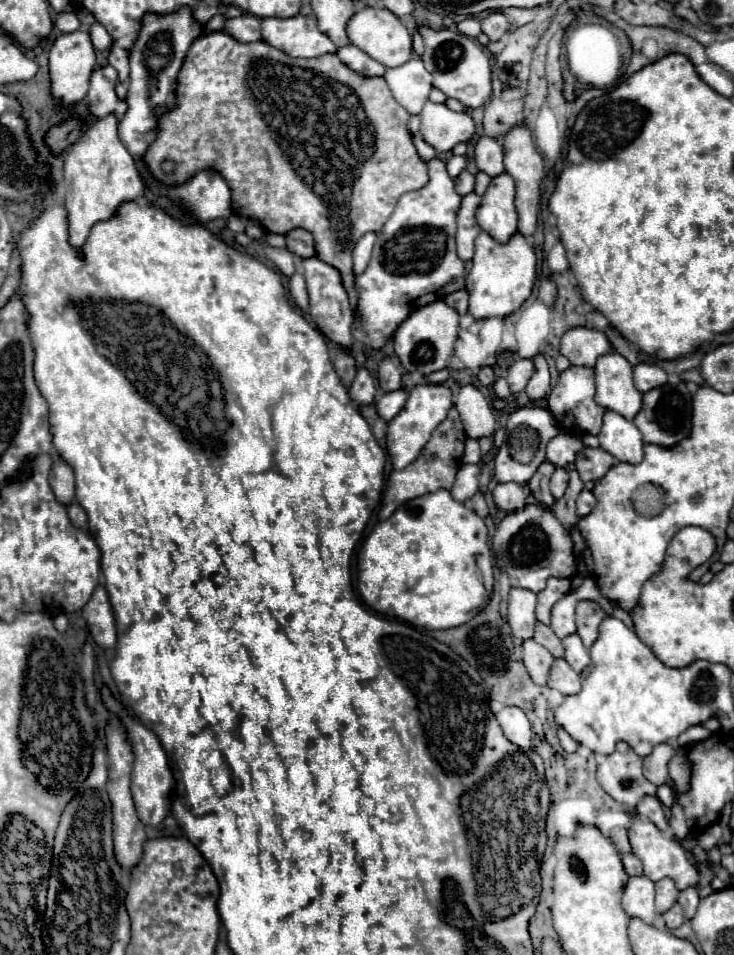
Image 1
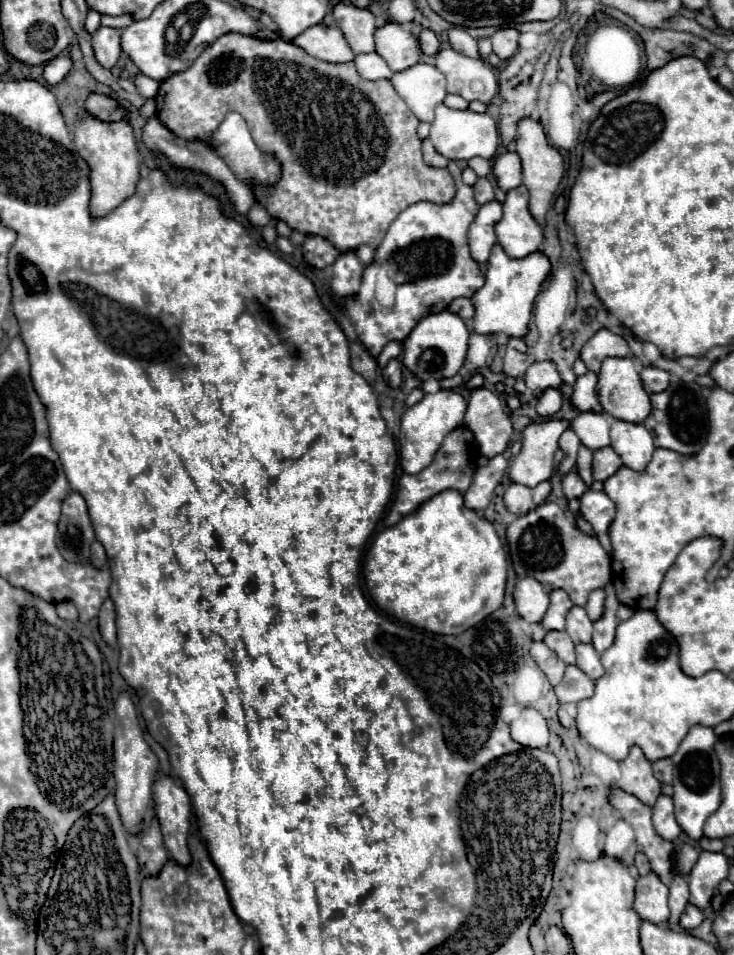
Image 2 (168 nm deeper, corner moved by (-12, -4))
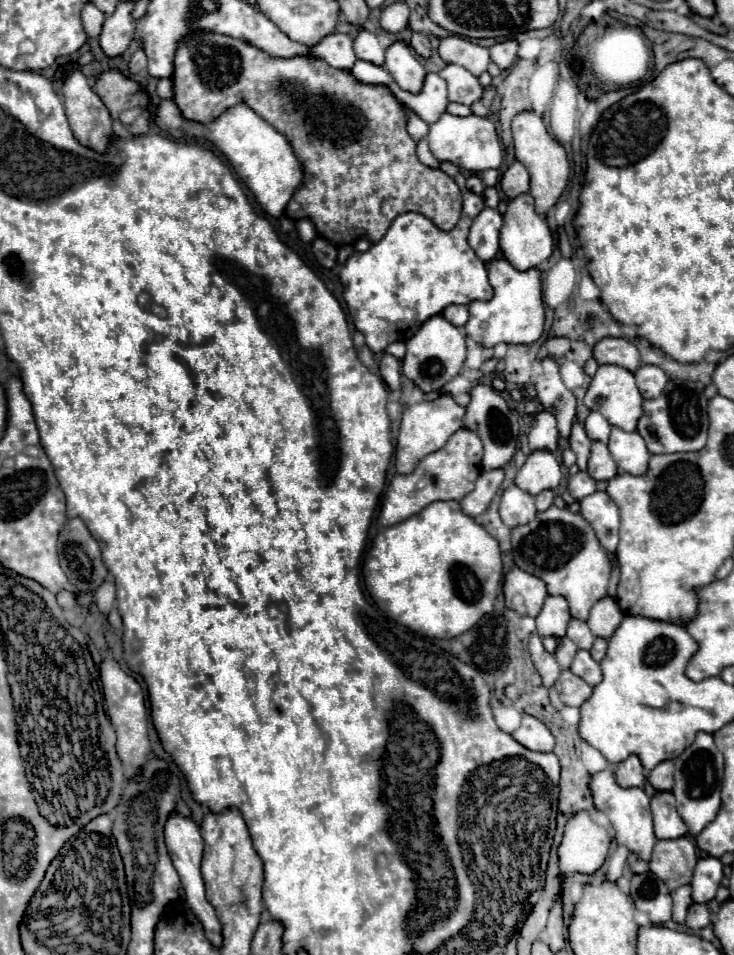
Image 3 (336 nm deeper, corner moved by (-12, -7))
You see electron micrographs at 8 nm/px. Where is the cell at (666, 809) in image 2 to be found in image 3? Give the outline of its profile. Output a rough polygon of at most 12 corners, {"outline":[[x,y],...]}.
{"outline":[[672,792],[650,800],[658,840],[688,832]]}

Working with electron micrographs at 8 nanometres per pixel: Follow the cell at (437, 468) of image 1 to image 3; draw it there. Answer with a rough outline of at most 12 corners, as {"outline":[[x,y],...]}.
{"outline":[[476,432],[396,474],[378,524],[394,526],[436,500],[462,500],[482,472]]}

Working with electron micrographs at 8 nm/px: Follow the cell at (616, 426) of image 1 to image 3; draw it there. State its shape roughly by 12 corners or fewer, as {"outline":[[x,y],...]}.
{"outline":[[612,428],[618,470],[644,474],[650,452],[638,432]]}

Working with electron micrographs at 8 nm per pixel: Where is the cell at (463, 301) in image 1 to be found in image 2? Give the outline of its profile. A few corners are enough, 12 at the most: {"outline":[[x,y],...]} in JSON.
{"outline":[[454,299],[448,311],[462,319],[474,317],[474,305],[470,299]]}

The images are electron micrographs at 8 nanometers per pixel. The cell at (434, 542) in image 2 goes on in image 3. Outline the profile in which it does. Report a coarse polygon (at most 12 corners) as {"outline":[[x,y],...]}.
{"outline":[[458,502],[364,556],[388,618],[451,639],[493,611],[498,542]]}

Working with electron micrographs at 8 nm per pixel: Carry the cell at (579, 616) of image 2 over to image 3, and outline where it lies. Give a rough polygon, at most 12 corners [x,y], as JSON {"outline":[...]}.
{"outline":[[572,618],[566,636],[590,650],[594,636],[584,620]]}

